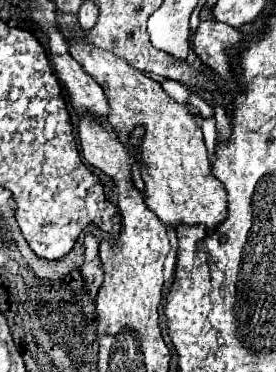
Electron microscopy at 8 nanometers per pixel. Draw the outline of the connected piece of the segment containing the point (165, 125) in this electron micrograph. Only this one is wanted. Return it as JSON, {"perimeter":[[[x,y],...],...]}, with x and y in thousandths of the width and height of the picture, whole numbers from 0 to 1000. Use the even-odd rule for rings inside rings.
{"perimeter":[[[275,102],[246,113],[246,134],[312,188],[312,199],[362,220],[399,280],[391,323],[420,366],[457,382],[464,360],[486,344],[522,344],[493,430],[507,441],[507,468],[529,495],[529,554],[587,597],[609,597],[623,608],[739,602],[761,629],[761,618],[775,618],[775,608],[790,608],[819,586],[819,516],[768,468],[768,446],[754,435],[746,392],[732,376],[732,349],[703,328],[674,285],[630,274],[565,215],[536,210],[522,194],[486,188],[449,156],[406,140],[362,134]]]}

